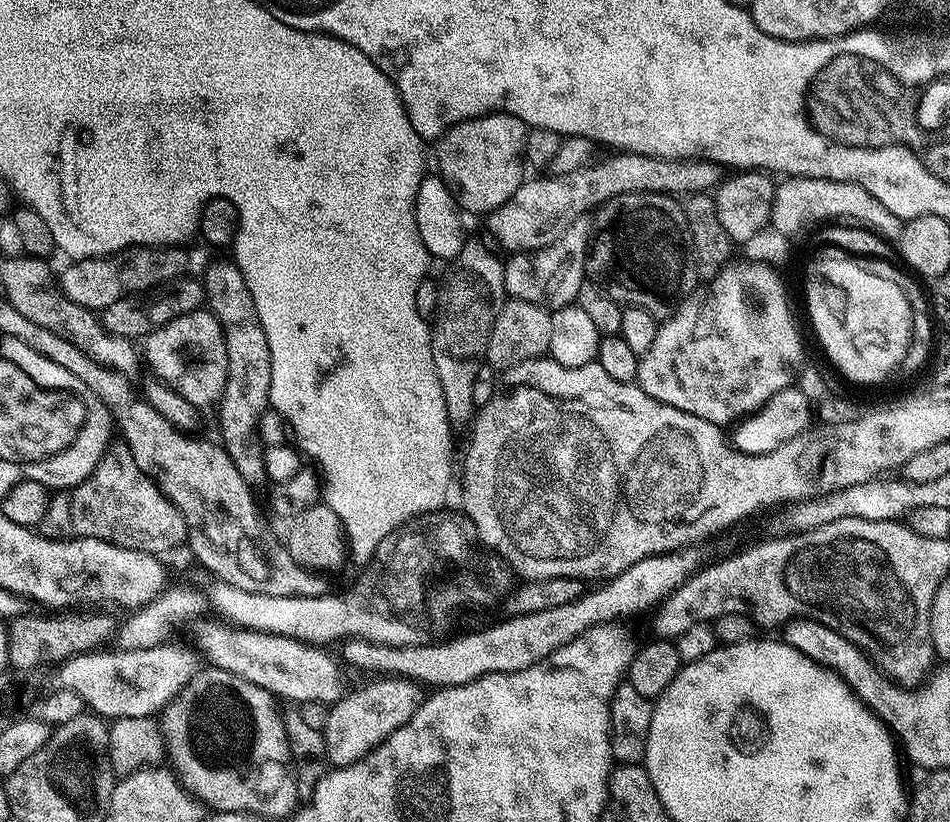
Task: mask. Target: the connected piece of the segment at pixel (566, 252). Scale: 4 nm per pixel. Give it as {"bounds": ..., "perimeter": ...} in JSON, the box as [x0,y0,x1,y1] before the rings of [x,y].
{"bounds":[504,216,590,310],"perimeter":[[[579,216],[557,240],[535,252],[514,252],[504,260],[504,290],[513,300],[543,304],[549,310],[569,307],[586,283],[586,253],[590,243],[590,220]]]}

